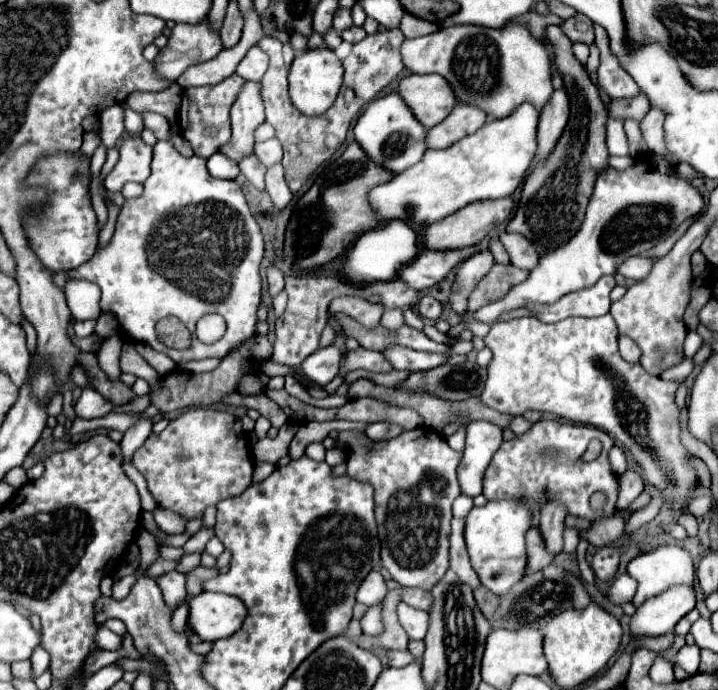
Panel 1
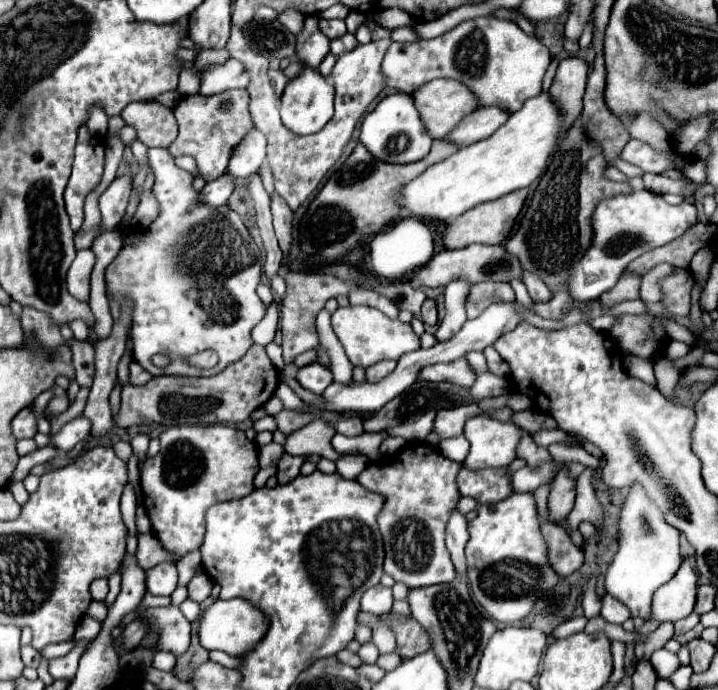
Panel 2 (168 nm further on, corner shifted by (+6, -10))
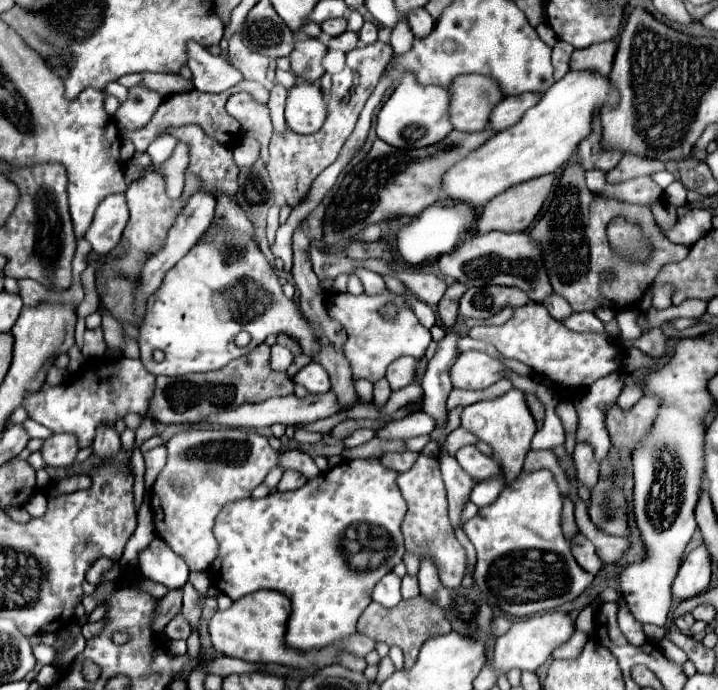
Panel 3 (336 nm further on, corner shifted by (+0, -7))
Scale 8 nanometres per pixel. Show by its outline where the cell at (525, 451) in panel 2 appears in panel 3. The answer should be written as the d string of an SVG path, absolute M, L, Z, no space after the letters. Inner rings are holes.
M562 495L562 503L564 503L564 509L562 509L562 531L566 535L566 539L570 541L572 535L578 533L578 527L574 523L574 503Z

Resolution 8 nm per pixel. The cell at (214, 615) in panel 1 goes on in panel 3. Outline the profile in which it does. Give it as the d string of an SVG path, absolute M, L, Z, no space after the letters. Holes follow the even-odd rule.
M260 589L256 593L244 595L242 599L234 601L228 609L218 609L214 617L210 619L208 631L212 639L212 647L220 655L228 657L238 657L250 663L278 663L284 665L288 663L290 667L310 667L310 665L332 665L336 661L336 653L340 649L346 649L354 653L356 657L364 657L368 651L374 649L372 639L356 633L352 639L344 639L344 643L336 643L336 647L326 647L326 651L308 651L308 653L298 653L294 649L284 649L284 633L286 633L286 621L290 615L290 601L278 591L268 591Z

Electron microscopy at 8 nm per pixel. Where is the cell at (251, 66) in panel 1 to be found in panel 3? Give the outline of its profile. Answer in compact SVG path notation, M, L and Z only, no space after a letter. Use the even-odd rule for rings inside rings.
M188 43L188 67L194 75L194 79L192 79L194 87L198 91L204 91L204 93L222 93L222 91L238 85L244 79L242 73L230 63L230 59L226 55L210 55L198 43Z

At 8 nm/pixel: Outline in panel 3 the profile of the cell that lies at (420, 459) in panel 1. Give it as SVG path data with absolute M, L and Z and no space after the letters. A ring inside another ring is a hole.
M420 453L412 469L408 469L406 473L400 473L396 483L398 483L398 489L402 491L404 501L408 503L408 511L402 521L402 535L404 535L406 551L418 555L420 561L430 559L440 573L440 581L448 587L458 587L466 569L466 553L462 545L458 543L458 539L454 537L452 525L448 523L446 489L442 483L438 457L428 457Z

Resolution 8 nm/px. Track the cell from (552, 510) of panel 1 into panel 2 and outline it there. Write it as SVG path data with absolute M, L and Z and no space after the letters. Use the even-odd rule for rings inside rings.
M560 472L552 484L550 500L548 500L548 510L550 510L550 522L562 524L562 520L570 514L574 506L574 478L566 472Z

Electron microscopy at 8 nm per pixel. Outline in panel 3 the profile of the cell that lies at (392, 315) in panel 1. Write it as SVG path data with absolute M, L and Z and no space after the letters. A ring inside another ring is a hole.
M356 269L356 275L360 277L366 295L378 295L378 293L386 291L386 283L378 273L372 273L372 271L366 271L366 269Z

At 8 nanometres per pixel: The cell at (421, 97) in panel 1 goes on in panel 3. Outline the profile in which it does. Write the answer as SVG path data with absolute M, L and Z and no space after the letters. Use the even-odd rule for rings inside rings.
M460 75L448 87L450 123L458 131L480 131L488 123L492 107L504 97L494 79L484 75Z

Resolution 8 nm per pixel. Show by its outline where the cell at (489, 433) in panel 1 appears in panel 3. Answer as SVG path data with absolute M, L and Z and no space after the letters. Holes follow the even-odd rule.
M510 389L502 397L496 397L492 401L478 401L474 405L464 407L462 417L460 417L460 427L466 431L474 433L480 441L488 443L492 447L492 455L502 467L507 484L511 484L522 471L522 463L526 453L530 451L530 441L536 433L536 423L526 407L524 401L524 391L520 389Z

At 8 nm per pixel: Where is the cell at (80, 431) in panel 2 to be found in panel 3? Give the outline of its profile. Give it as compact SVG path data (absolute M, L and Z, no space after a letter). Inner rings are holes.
M60 433L60 435L52 435L44 441L42 447L42 455L46 465L50 467L68 467L78 453L78 439L76 435L70 433Z

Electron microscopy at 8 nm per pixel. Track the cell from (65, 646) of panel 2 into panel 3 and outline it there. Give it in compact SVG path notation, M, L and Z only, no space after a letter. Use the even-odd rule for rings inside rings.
M36 645L34 647L34 657L42 663L42 665L50 665L52 659L56 655L56 649L52 645Z

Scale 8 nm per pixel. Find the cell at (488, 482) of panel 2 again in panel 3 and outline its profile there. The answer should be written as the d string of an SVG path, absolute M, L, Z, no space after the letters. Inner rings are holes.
M466 445L456 453L456 461L460 467L474 479L474 481L484 481L500 475L500 465L488 457L482 455L474 445Z

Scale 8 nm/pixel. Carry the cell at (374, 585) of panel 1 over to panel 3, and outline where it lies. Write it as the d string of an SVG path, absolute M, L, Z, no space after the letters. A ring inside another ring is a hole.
M394 573L384 575L380 583L376 583L372 591L372 599L384 607L396 607L400 603L400 579Z

